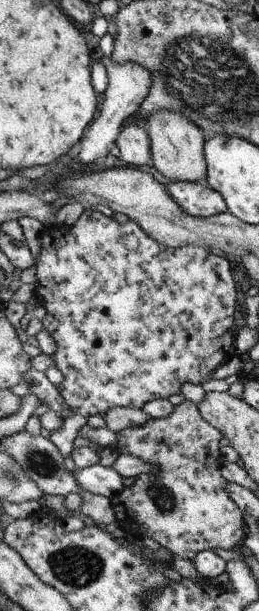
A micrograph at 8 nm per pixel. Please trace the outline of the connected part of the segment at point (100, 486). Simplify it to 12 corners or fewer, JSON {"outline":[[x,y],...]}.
{"outline":[[112,466],[74,469],[85,492],[115,499],[122,476]]}

